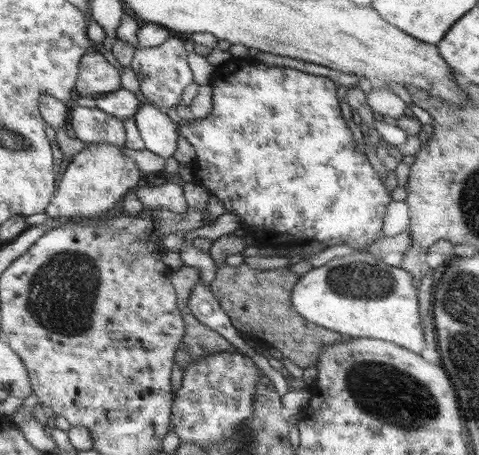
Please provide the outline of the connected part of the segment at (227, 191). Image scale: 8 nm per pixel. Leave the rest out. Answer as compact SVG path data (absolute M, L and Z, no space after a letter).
M232 57L227 61L214 66L209 85L212 87L213 108L211 114L202 120L193 120L191 123L180 125L179 135L184 137L196 150L196 159L192 163L195 181L212 194L216 195L222 203L226 212L238 216L240 226L252 228L255 234L287 234L292 238L298 238L301 243L318 240L325 242L327 246L348 244L356 254L367 252L364 246L374 243L382 236L384 227L384 213L388 209L388 203L392 201L392 194L386 191L384 184L380 182L378 174L356 148L356 142L348 130L348 124L344 122L340 114L340 100L336 96L336 83L324 76L316 76L289 67L267 66L246 58Z

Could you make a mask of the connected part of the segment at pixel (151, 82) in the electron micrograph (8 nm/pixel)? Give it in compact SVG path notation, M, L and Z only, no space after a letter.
M170 36L160 46L135 49L135 56L132 58L130 68L136 73L140 91L146 98L146 102L158 106L161 110L181 104L184 89L188 84L194 82L192 70L186 61L184 42L179 37Z

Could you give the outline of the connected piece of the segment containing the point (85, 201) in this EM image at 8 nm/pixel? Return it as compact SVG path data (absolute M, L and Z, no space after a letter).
M105 143L87 144L65 163L59 190L56 190L55 197L45 210L48 216L63 220L99 220L117 212L116 204L120 202L120 198L128 197L140 180L140 170L136 168L132 158L122 153L121 148Z

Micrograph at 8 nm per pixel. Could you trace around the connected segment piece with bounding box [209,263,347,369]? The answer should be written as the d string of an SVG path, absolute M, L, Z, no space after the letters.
M245 263L237 267L220 265L209 287L239 332L261 344L277 348L284 357L305 369L316 366L322 348L346 340L347 335L318 326L295 309L291 295L300 278L288 266L273 270L252 270Z

